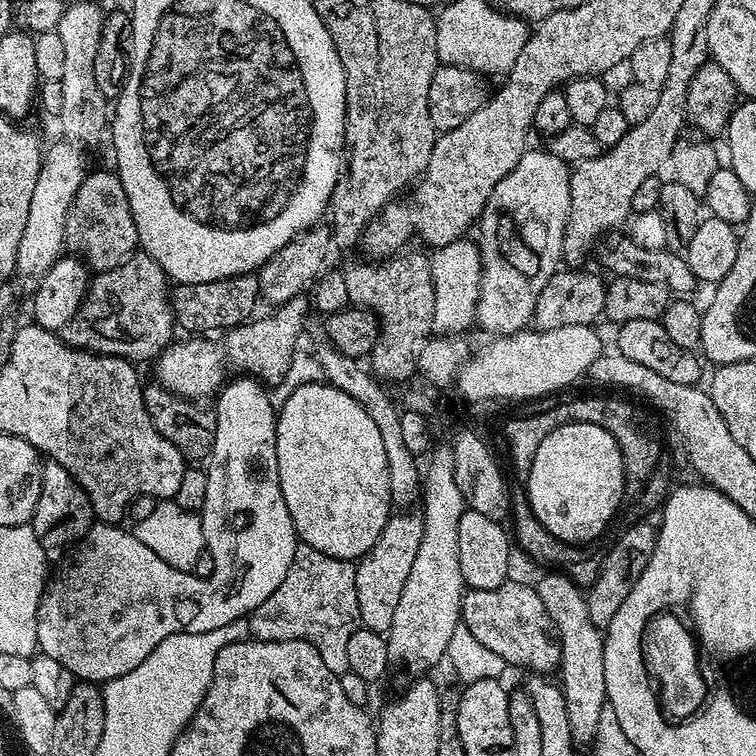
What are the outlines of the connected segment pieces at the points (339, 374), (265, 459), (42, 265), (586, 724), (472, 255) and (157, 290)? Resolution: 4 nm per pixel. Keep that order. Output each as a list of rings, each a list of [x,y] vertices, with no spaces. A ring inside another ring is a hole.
[[[321,338],[316,344],[316,360],[320,363],[320,368],[324,371],[323,379],[327,383],[333,384],[338,390],[350,394],[370,414],[374,421],[374,426],[382,434],[382,446],[386,450],[386,462],[388,463],[388,477],[390,478],[390,494],[393,505],[397,509],[404,510],[421,499],[422,496],[422,468],[416,465],[417,453],[410,451],[406,447],[406,441],[402,438],[402,422],[400,421],[401,409],[396,408],[394,401],[388,397],[388,392],[383,383],[367,367],[363,368],[360,360],[350,358],[342,354],[335,344],[327,338]]]
[[[232,378],[220,389],[214,400],[214,403],[216,403],[214,405],[216,437],[214,438],[211,457],[206,464],[208,473],[206,502],[198,513],[202,534],[204,535],[205,549],[214,558],[211,576],[198,576],[191,571],[170,566],[166,562],[162,562],[162,558],[158,558],[158,554],[154,554],[150,550],[150,546],[142,546],[142,542],[138,542],[138,538],[131,531],[123,532],[123,527],[115,524],[96,522],[93,523],[92,529],[84,535],[83,540],[79,541],[71,549],[71,552],[73,551],[72,557],[57,570],[56,577],[54,577],[54,572],[51,579],[47,581],[40,604],[37,607],[38,648],[43,655],[54,658],[57,662],[62,662],[62,666],[66,666],[66,670],[70,670],[70,674],[77,681],[107,682],[118,678],[122,674],[130,674],[130,670],[134,670],[140,662],[147,658],[164,638],[179,632],[217,630],[218,627],[240,622],[243,616],[245,619],[258,606],[262,606],[262,602],[266,602],[266,598],[270,598],[270,594],[274,594],[274,590],[278,590],[278,586],[282,586],[282,578],[286,578],[286,570],[290,570],[290,562],[294,562],[298,537],[294,522],[290,518],[290,510],[286,510],[286,498],[282,498],[282,486],[278,478],[278,446],[276,445],[276,418],[278,412],[274,404],[272,408],[272,400],[263,390],[265,391],[261,381],[251,378]]]
[[[59,143],[52,144],[49,148],[47,145],[43,153],[38,182],[34,182],[34,194],[30,197],[30,214],[26,217],[26,230],[22,230],[22,242],[18,242],[14,284],[25,294],[36,292],[42,278],[46,278],[50,266],[54,266],[54,262],[61,259],[66,248],[64,243],[66,218],[90,168],[84,161],[83,154],[79,152],[81,149],[75,143]]]
[[[548,574],[538,583],[538,591],[542,598],[542,606],[550,614],[550,618],[556,623],[556,634],[560,637],[560,667],[558,680],[564,690],[566,698],[566,710],[570,714],[570,730],[572,742],[577,746],[591,745],[596,738],[599,719],[608,703],[606,694],[606,666],[604,665],[604,632],[602,628],[590,620],[590,612],[587,609],[587,595],[582,591],[581,585],[572,583],[572,580],[563,574]]]
[[[468,238],[450,242],[435,249],[430,256],[434,278],[433,333],[464,334],[476,321],[476,307],[480,293],[480,249]]]
[[[133,254],[120,267],[91,277],[84,301],[58,335],[71,348],[82,352],[120,356],[133,362],[152,362],[173,343],[172,328],[170,278],[153,256]]]

